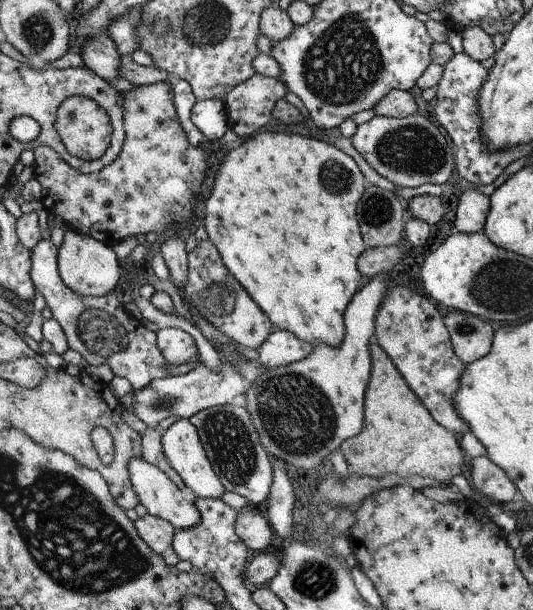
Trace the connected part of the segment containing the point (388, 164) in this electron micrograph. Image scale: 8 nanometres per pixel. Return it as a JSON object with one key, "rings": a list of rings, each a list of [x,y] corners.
{"rings":[[[420,112],[406,118],[374,116],[359,124],[356,133],[350,138],[353,147],[369,165],[384,178],[398,187],[419,187],[425,183],[443,185],[449,181],[455,168],[453,144],[447,134],[441,132],[430,114]]]}

